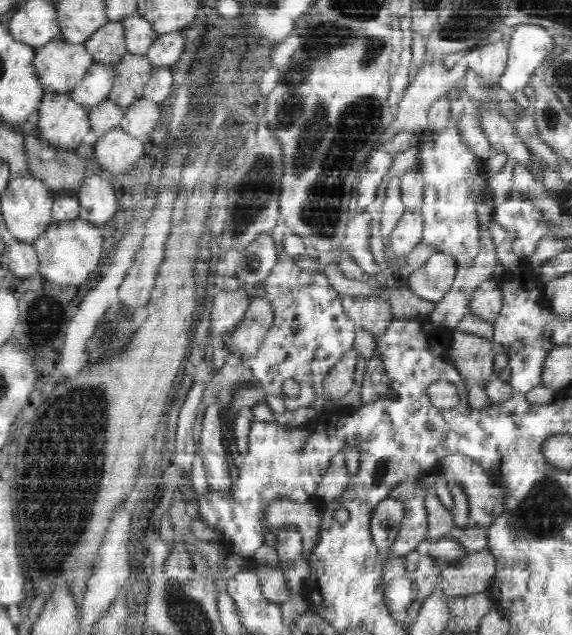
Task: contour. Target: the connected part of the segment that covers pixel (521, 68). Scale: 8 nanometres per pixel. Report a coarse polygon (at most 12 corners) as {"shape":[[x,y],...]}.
{"shape":[[520,25],[508,47],[508,93],[539,73],[554,41],[544,27]]}

